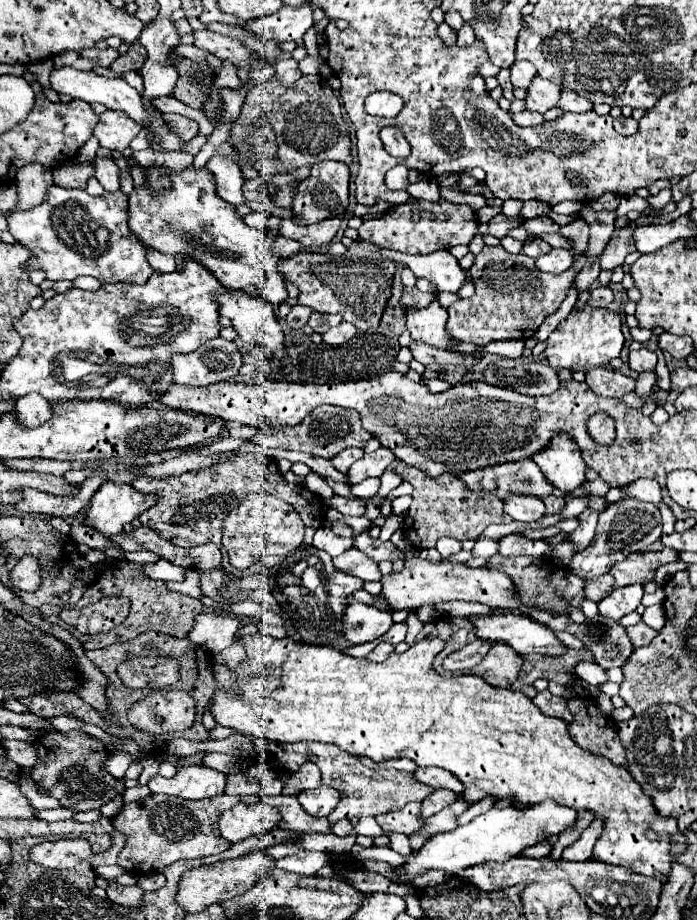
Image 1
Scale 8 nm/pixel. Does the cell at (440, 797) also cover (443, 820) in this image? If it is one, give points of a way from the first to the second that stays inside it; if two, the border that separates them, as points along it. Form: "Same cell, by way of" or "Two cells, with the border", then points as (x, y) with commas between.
Two cells, with the border (424, 820), (434, 815), (434, 813), (438, 813), (438, 811), (441, 811), (444, 807), (447, 807), (450, 803), (453, 803), (456, 800), (457, 794)

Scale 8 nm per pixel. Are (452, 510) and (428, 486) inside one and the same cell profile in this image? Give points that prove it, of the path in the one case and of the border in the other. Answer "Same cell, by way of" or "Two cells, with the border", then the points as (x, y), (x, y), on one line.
Same cell, by way of (443, 495)

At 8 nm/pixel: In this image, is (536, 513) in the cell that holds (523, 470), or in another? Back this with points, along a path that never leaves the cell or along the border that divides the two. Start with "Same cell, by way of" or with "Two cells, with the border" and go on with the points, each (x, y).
Two cells, with the border (503, 500), (511, 492), (523, 493), (526, 495), (535, 495), (539, 498), (542, 498)

